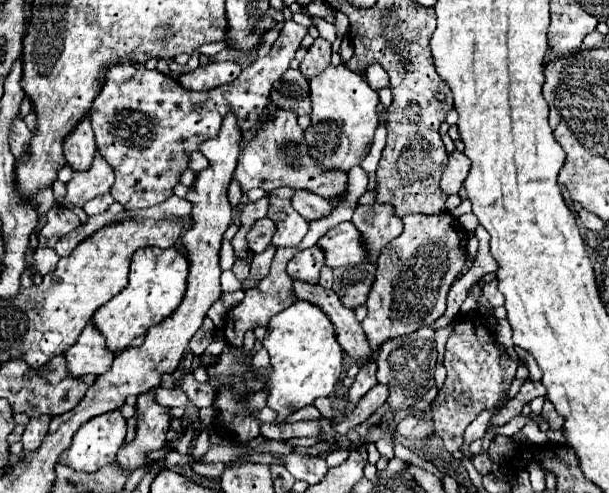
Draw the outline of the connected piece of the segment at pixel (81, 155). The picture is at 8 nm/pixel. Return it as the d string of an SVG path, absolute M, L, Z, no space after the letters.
M89 115L83 117L73 131L63 139L63 153L71 169L83 171L91 165L93 153L95 153L95 139L93 139L93 129L91 129L91 119Z

